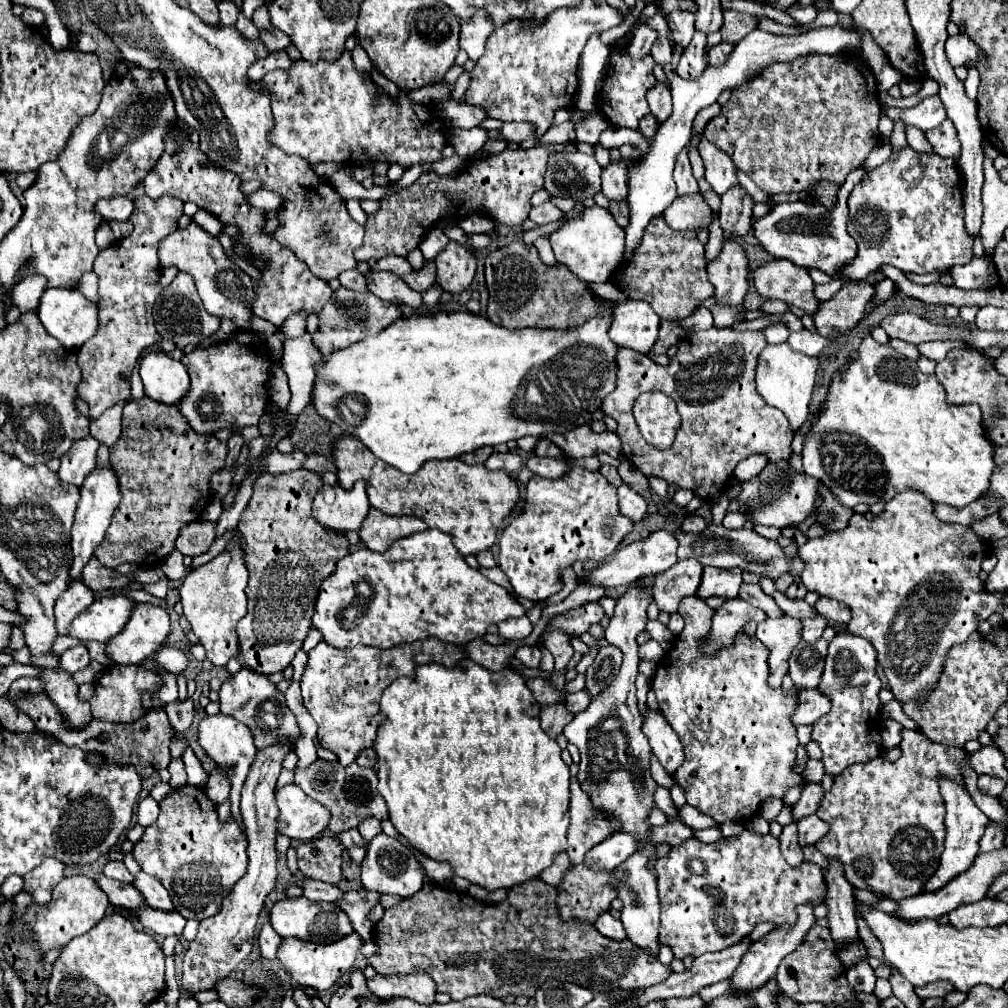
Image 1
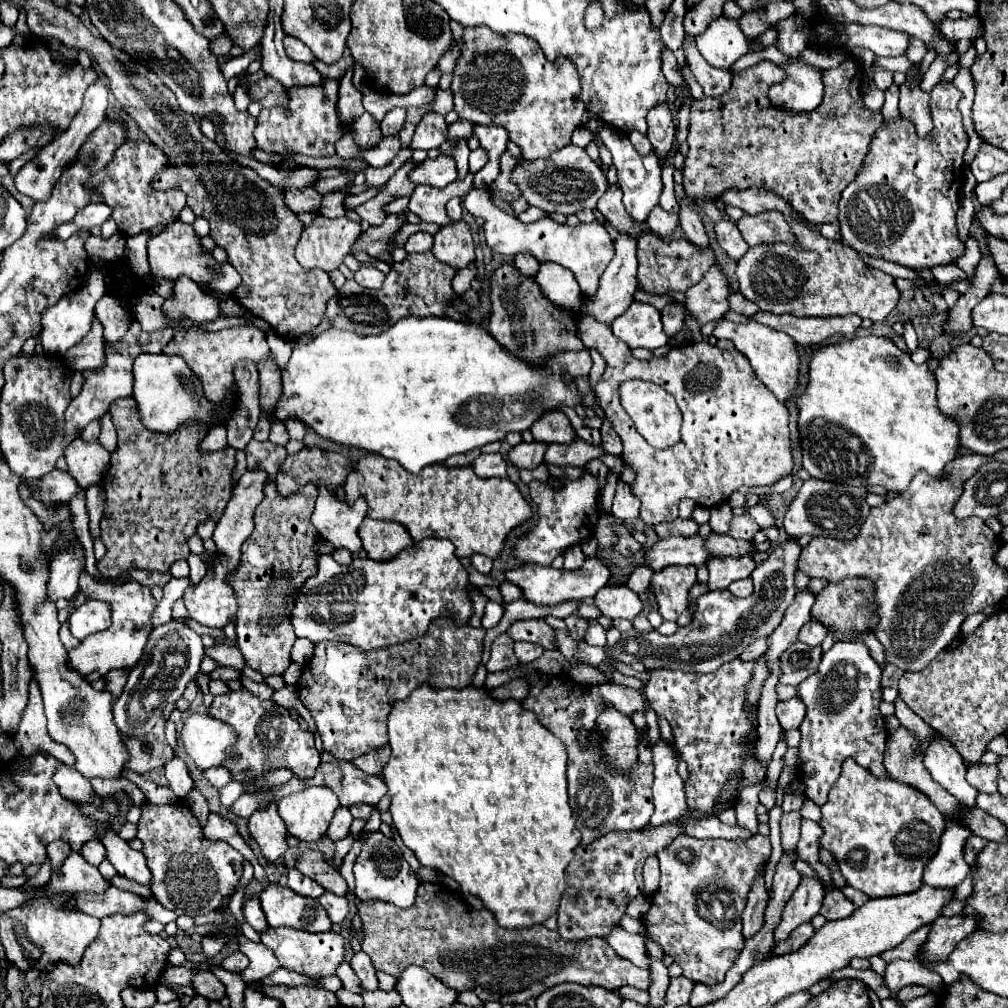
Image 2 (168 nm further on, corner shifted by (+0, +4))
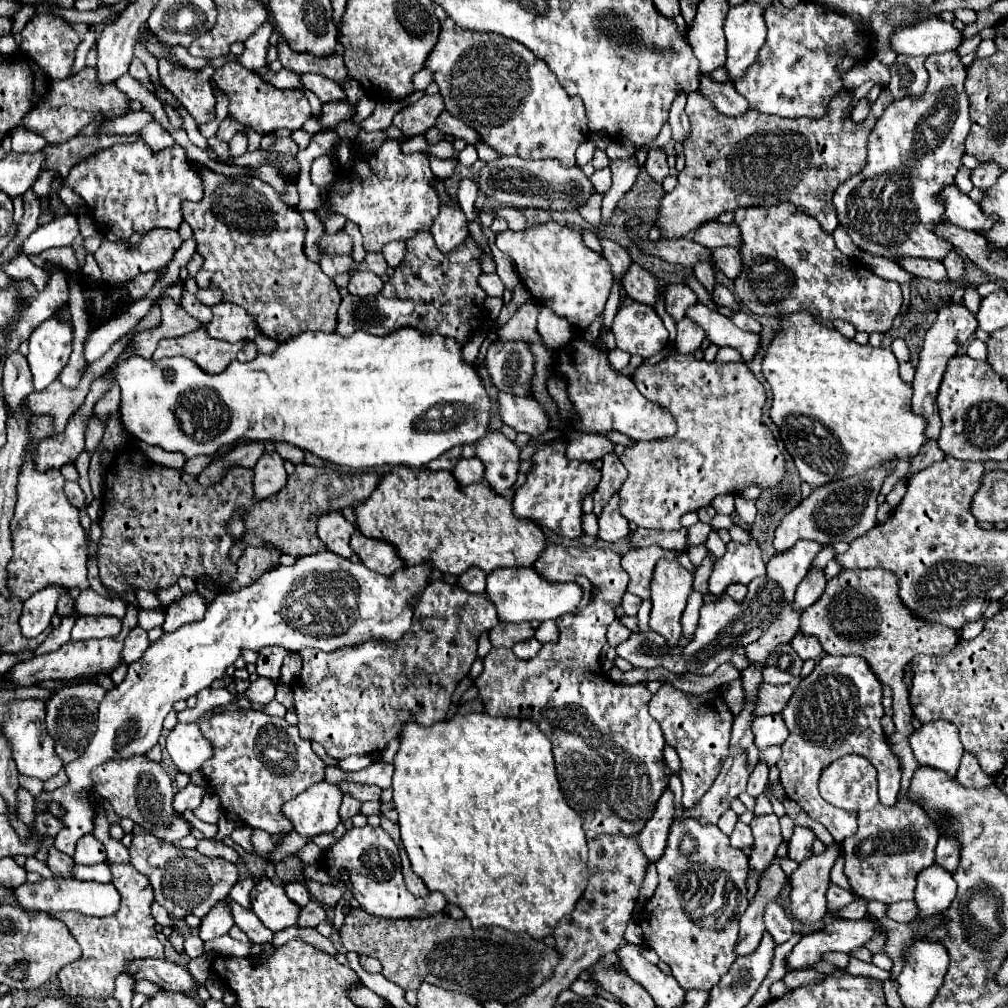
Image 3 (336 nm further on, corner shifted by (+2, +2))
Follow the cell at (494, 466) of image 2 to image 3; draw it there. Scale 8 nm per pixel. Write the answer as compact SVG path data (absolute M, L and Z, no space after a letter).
M476 457L460 459L452 469L452 475L462 487L470 483L478 483L478 481L484 481L484 465L482 461L476 461Z

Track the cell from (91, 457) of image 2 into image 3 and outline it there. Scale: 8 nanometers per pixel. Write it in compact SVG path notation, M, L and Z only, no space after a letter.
M92 415L86 423L86 449L90 453L94 453L94 449L98 447L100 439L104 435L104 425L102 425L102 419L98 419L96 415Z

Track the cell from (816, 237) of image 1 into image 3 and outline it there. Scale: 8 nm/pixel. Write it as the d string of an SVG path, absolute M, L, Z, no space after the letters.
M706 221L692 233L692 239L706 245L708 249L716 247L738 247L738 227L734 223L720 223L720 221Z

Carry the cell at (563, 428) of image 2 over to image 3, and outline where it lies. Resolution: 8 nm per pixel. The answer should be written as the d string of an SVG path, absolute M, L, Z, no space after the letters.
M498 393L496 405L502 423L516 429L518 433L528 433L532 437L538 437L550 429L544 409L534 399L512 393Z

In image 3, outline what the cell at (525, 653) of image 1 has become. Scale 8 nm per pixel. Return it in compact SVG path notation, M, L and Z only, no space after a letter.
M532 637L532 639L528 639L528 641L520 641L520 643L516 643L514 647L512 647L512 651L516 653L516 657L520 657L520 659L532 659L538 651L540 651L540 643Z

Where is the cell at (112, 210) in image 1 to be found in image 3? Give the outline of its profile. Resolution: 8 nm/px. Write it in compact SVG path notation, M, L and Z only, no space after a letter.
M64 215L58 219L52 219L46 225L40 225L28 239L26 245L22 245L22 253L26 255L40 255L42 251L50 247L66 247L72 245L74 237L78 235L78 219L76 215Z

